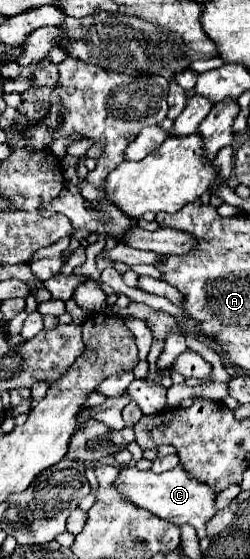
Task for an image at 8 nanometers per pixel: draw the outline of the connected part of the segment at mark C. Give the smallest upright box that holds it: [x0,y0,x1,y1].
[114,465,214,537]

